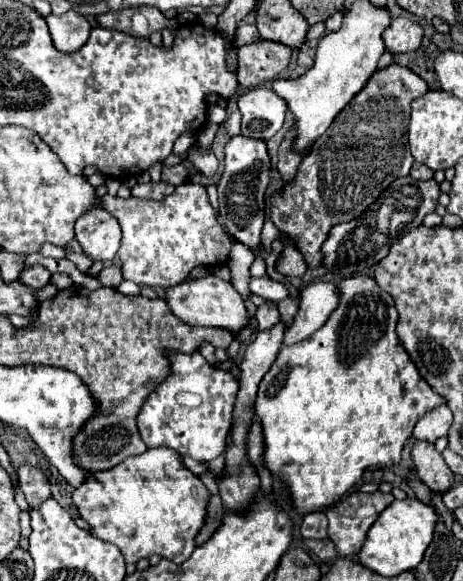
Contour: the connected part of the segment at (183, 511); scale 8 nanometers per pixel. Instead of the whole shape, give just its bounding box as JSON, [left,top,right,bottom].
[72,446,208,564]

